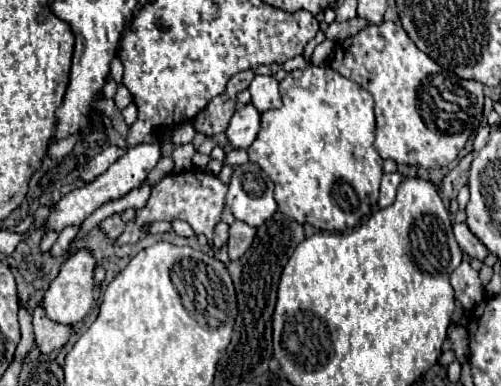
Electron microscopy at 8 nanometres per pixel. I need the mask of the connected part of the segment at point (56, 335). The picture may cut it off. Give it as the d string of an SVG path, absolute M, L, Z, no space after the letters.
M37 307L33 311L33 331L35 331L35 343L43 355L49 355L51 351L61 349L73 333L71 325L63 325L47 319L47 313L43 311L43 307Z

